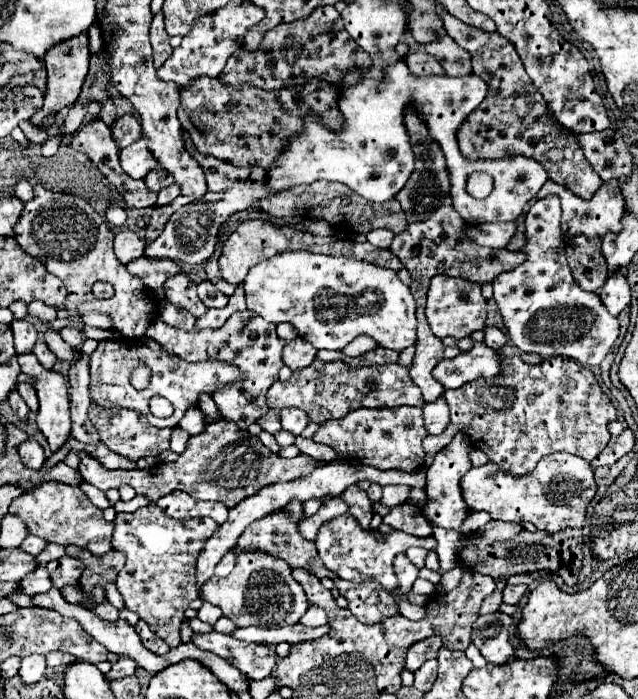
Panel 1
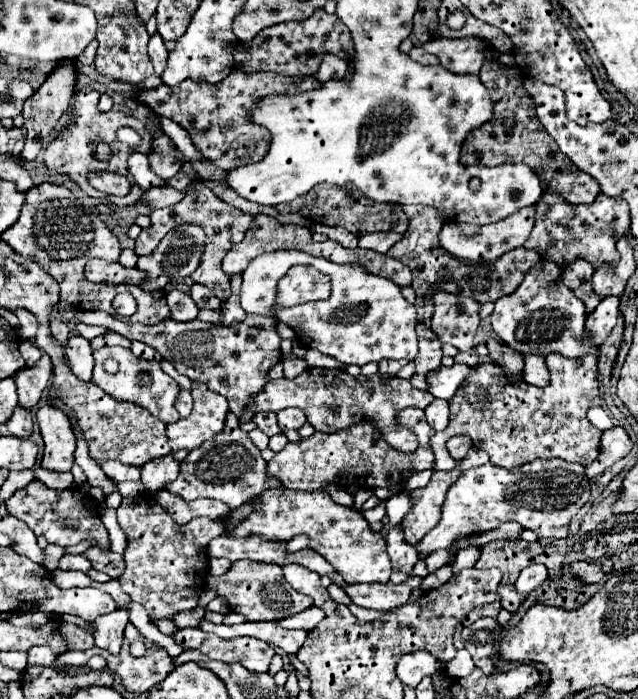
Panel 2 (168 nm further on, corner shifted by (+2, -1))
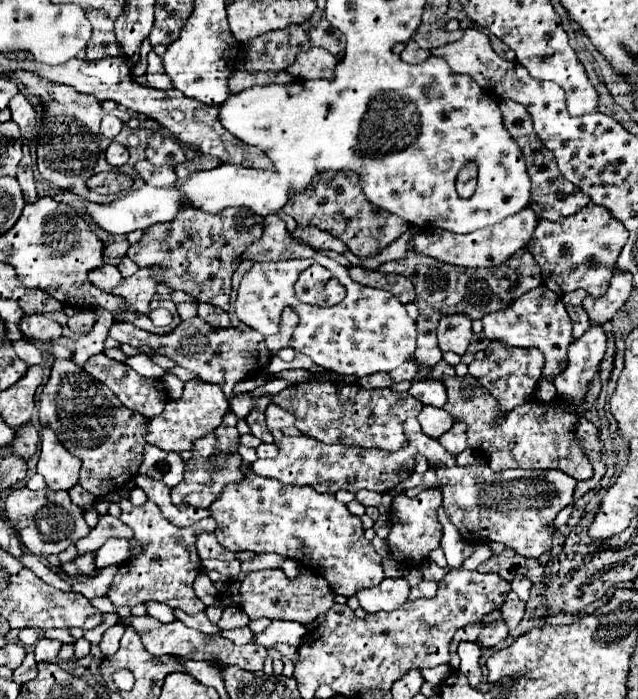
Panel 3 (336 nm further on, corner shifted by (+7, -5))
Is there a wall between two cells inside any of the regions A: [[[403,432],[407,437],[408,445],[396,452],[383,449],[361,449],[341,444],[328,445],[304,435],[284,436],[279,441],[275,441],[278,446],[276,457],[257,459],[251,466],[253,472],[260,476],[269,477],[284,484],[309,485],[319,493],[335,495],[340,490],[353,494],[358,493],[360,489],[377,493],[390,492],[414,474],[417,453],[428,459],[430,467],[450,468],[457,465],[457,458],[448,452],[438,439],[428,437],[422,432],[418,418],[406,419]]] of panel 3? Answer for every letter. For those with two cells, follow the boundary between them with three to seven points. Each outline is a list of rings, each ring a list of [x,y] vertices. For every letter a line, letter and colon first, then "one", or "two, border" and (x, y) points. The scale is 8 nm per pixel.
A: one

